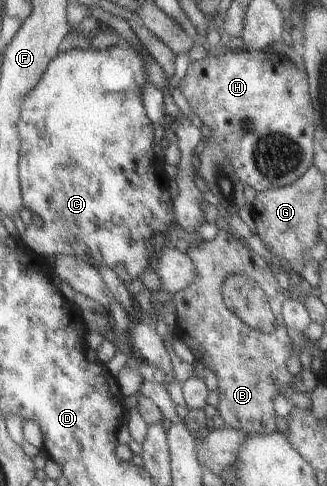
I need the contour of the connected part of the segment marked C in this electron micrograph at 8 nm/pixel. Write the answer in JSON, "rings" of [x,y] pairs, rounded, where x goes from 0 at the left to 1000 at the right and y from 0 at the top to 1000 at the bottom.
{"rings":[[[367,82],[352,93],[315,103],[220,99],[177,107],[144,130],[107,177],[86,185],[83,193],[73,193],[61,210],[58,243],[49,255],[49,274],[58,286],[52,342],[67,422],[95,440],[125,449],[125,465],[138,477],[131,486],[113,486],[113,498],[101,490],[70,490],[55,496],[119,527],[217,525],[278,547],[324,547],[382,586],[416,572],[431,576],[443,553],[462,547],[453,535],[465,516],[456,510],[462,508],[474,516],[480,500],[514,490],[511,469],[541,465],[526,451],[526,412],[505,383],[511,368],[495,344],[498,329],[465,309],[468,257],[443,235],[428,200],[428,183],[434,173],[446,169],[437,136],[443,136],[443,126],[425,113],[425,105],[407,93],[385,88],[382,82]]]}

